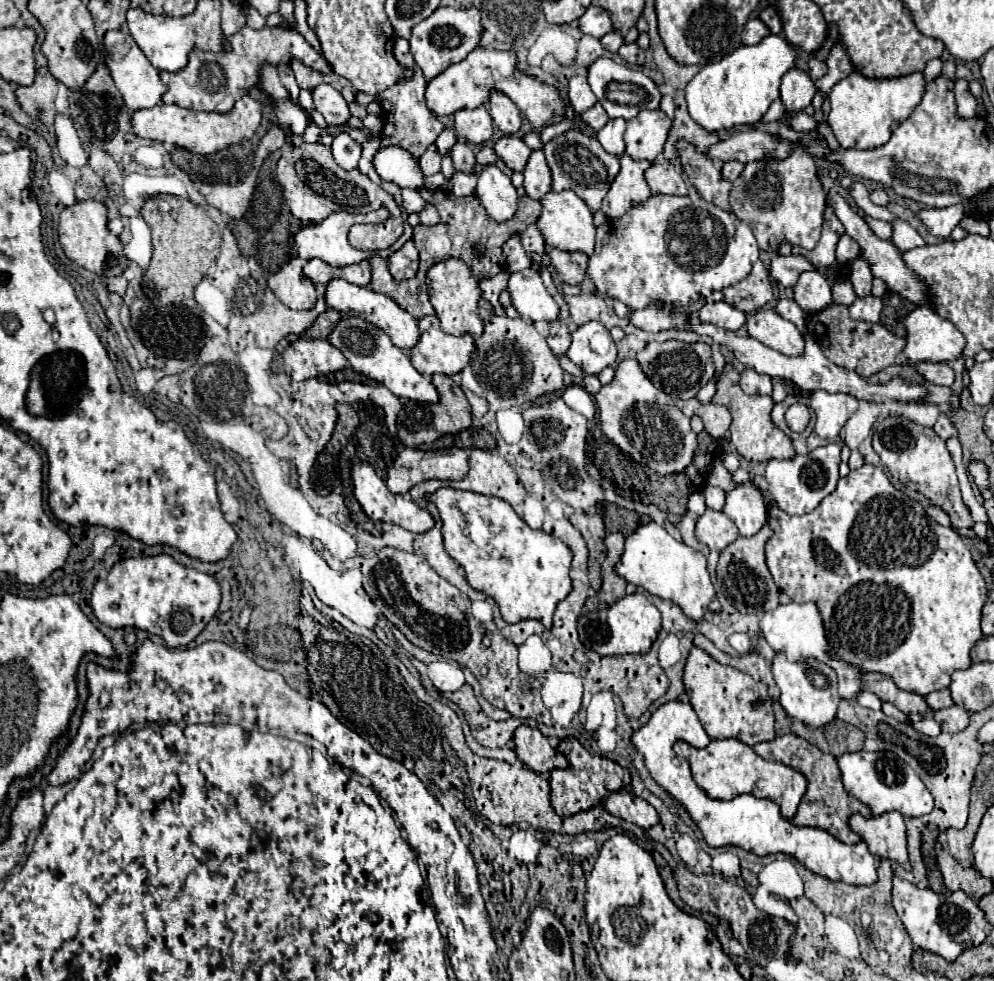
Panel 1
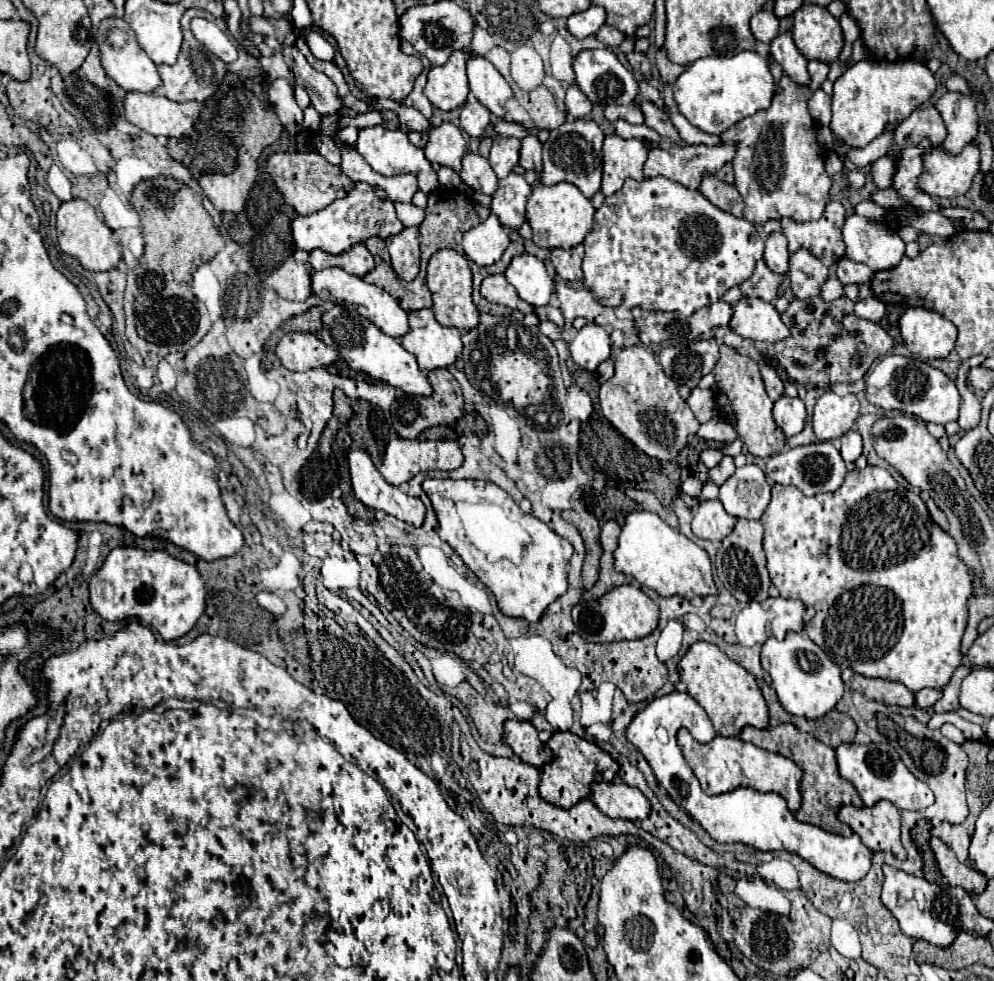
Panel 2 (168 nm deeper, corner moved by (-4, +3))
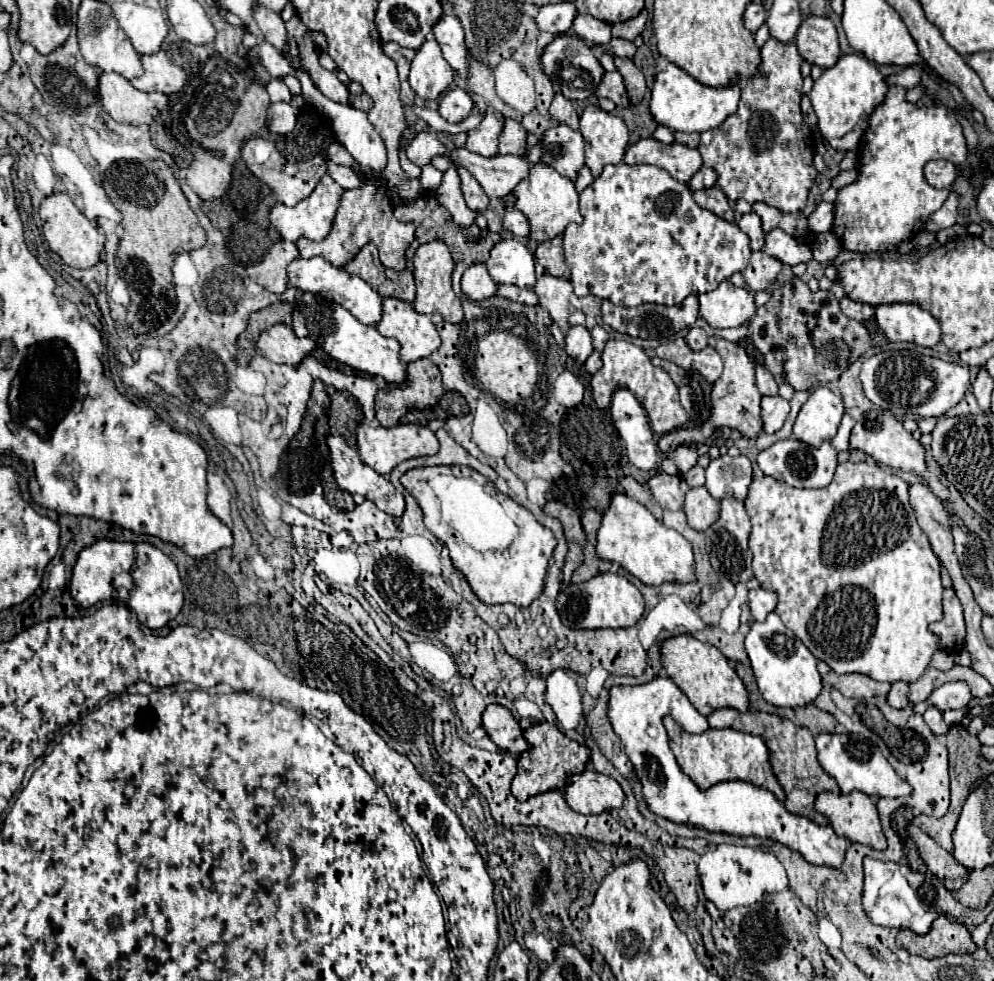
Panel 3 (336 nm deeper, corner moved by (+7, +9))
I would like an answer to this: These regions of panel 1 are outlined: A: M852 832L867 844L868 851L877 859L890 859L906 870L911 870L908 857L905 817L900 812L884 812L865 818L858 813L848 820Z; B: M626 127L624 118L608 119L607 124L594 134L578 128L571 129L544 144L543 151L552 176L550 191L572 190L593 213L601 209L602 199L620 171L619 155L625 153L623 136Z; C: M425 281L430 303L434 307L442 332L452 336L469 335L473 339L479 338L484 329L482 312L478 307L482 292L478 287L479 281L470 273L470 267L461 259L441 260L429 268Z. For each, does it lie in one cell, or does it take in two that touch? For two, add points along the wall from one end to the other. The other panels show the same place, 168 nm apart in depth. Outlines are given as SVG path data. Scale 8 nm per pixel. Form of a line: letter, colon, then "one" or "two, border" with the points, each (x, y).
A: one
B: two, border (596, 133), (599, 143), (609, 153), (618, 157)
C: one

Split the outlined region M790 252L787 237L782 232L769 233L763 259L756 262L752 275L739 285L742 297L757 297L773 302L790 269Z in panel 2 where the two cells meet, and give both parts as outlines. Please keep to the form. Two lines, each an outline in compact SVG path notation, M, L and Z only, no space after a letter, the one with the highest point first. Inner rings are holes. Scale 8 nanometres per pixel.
M782 232L769 233L765 240L763 260L773 273L787 276L791 266L790 252L787 237Z
M759 259L752 275L746 281L742 281L739 288L742 297L757 297L763 301L773 302L784 279L785 276L773 273L766 262Z

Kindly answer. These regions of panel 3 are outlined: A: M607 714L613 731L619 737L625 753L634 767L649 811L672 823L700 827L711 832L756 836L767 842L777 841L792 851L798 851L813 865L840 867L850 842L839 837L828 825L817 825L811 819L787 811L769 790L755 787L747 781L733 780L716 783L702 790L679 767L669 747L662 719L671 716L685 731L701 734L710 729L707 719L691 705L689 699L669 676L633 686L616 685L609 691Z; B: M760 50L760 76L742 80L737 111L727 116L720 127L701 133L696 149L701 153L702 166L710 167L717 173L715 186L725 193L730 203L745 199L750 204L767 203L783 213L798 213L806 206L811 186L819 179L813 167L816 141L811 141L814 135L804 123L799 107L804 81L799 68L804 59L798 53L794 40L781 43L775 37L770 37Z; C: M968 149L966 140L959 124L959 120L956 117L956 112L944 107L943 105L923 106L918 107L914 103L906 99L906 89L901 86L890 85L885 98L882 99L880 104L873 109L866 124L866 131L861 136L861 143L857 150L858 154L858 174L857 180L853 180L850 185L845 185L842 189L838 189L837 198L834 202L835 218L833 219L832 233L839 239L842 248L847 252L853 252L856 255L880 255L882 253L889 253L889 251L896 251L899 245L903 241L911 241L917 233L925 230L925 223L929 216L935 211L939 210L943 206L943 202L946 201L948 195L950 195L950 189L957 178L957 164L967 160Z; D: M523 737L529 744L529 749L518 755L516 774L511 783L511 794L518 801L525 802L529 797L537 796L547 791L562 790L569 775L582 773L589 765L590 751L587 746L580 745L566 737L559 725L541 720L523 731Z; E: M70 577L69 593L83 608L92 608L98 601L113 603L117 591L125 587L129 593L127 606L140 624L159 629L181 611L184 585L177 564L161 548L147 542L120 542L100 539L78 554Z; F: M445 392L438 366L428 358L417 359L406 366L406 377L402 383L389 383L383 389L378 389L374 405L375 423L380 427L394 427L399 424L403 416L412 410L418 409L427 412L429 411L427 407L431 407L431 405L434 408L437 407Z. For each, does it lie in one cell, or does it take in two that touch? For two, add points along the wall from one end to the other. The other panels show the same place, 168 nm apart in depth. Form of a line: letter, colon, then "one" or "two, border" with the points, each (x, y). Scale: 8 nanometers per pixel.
A: one
B: one
C: two, border (956, 165), (949, 160), (933, 159), (923, 167), (924, 177), (933, 186), (949, 190)
D: one
E: one
F: one

